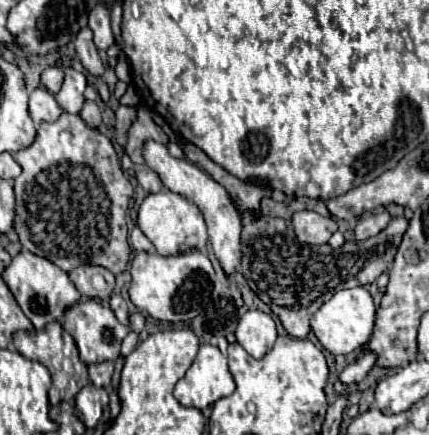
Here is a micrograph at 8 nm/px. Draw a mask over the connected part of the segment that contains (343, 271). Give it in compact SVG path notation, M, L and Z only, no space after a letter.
M163 124L161 128L167 132L167 136L173 142L177 142L183 148L187 160L201 166L215 182L219 182L229 192L233 204L237 206L237 210L241 210L241 216L243 216L243 232L241 232L243 260L241 260L239 272L247 278L247 284L251 286L251 290L271 308L273 314L279 316L279 320L289 336L307 338L307 334L311 332L309 320L311 320L313 312L323 304L323 302L315 302L315 296L323 298L335 290L353 288L355 280L359 286L367 286L367 284L375 282L379 278L379 274L383 274L391 268L397 248L401 244L401 238L407 230L405 218L393 218L389 222L389 226L383 232L379 232L377 236L371 236L367 240L347 240L343 246L339 246L337 250L331 250L331 252L329 252L327 244L325 246L301 244L295 238L293 224L289 220L267 218L259 212L259 200L273 192L269 186L261 186L255 182L243 182L243 180L231 176L225 168L215 164L203 150L199 150L191 142L185 142L175 132L171 132L171 128L167 124Z

